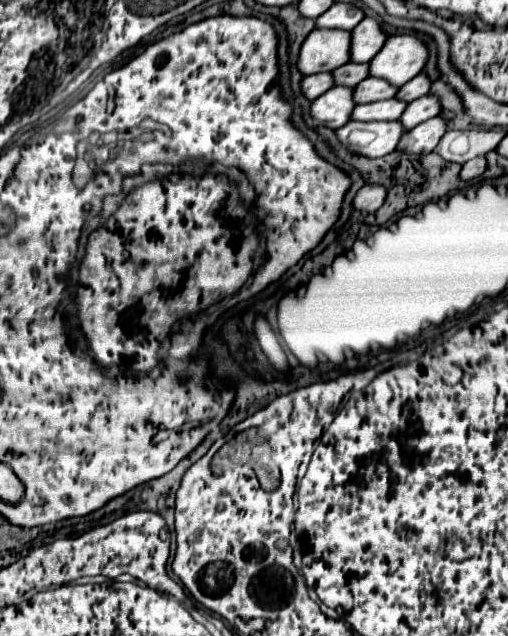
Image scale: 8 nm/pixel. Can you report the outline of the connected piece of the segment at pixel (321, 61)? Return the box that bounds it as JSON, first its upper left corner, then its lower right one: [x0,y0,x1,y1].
[297,30,349,76]

